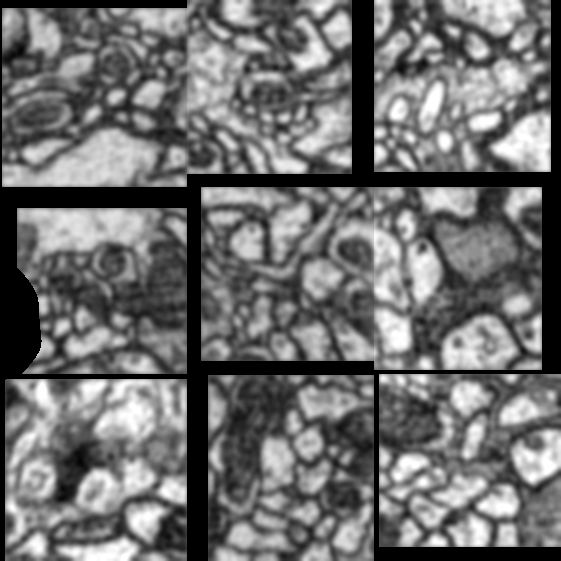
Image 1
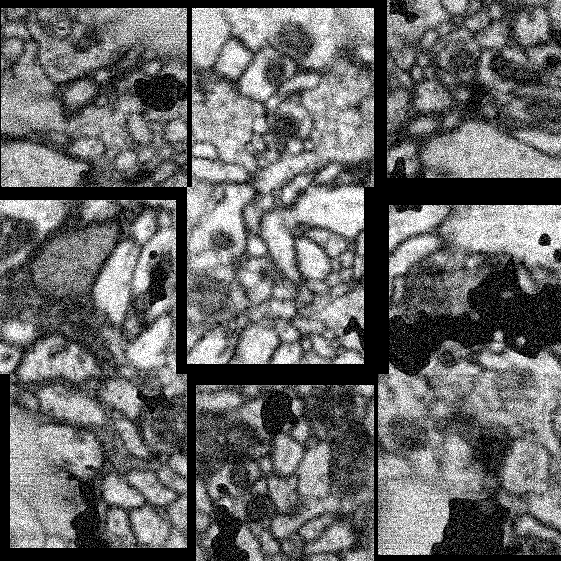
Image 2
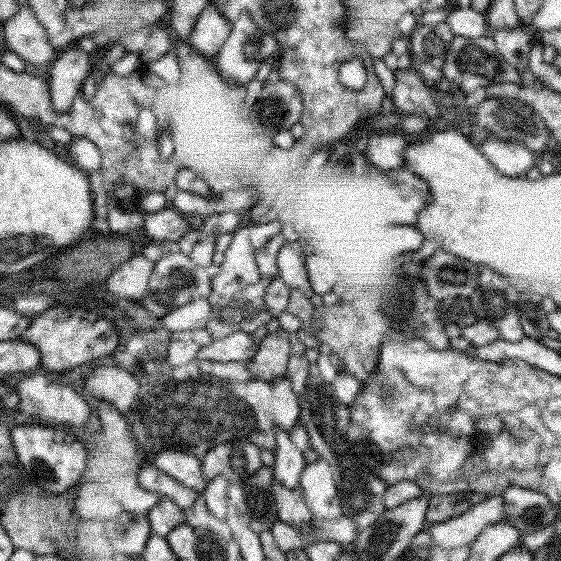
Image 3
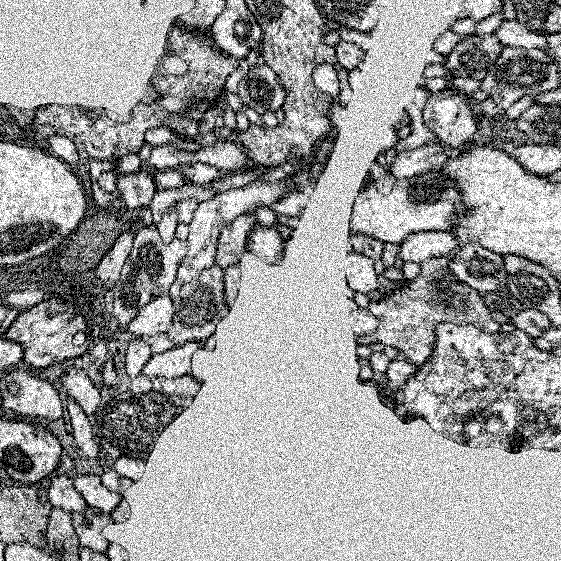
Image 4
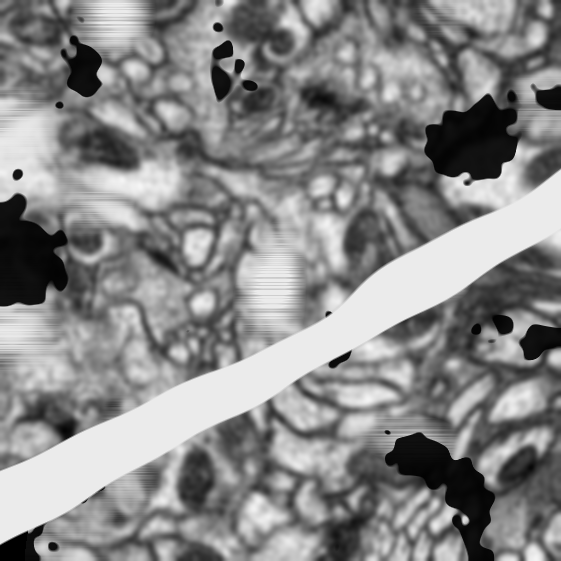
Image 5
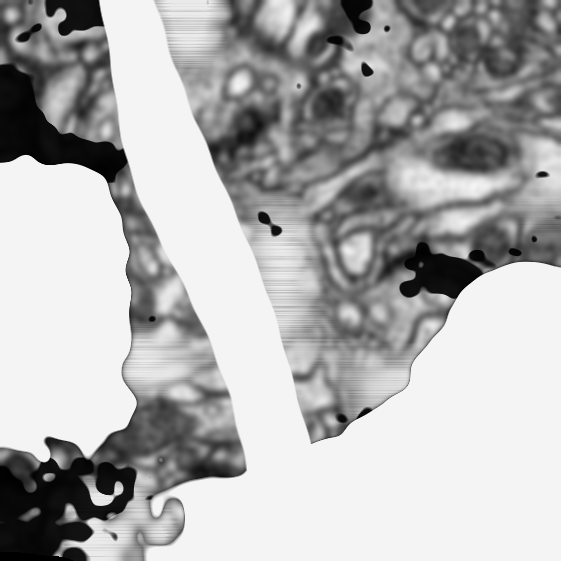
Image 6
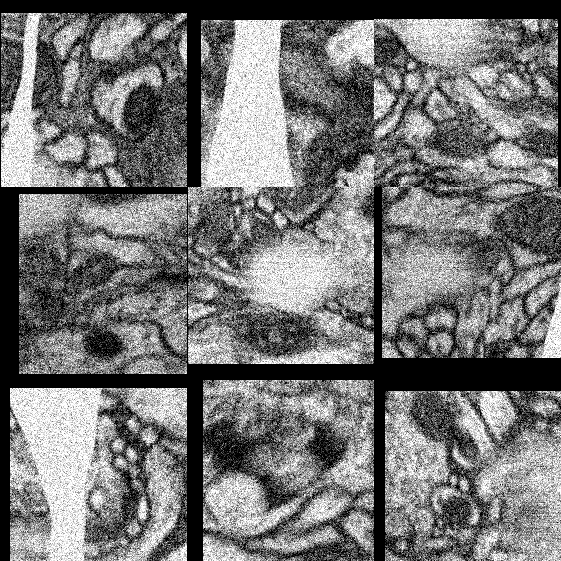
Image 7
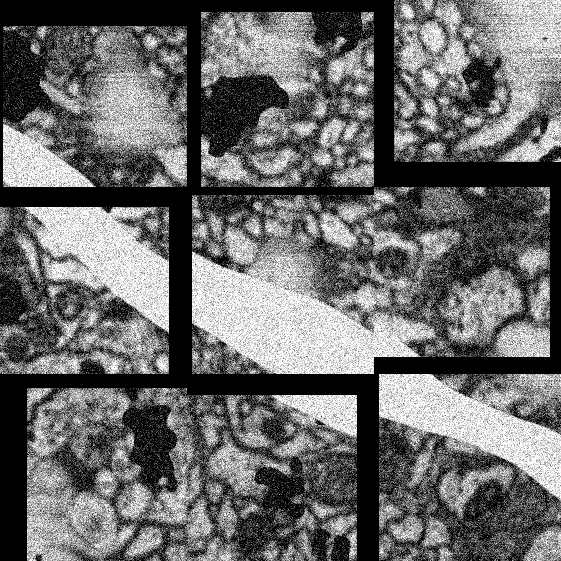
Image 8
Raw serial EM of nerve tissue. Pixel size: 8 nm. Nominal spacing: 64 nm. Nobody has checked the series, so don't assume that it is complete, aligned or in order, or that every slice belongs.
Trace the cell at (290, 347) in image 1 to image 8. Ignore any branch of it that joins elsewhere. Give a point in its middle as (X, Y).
(209, 424)

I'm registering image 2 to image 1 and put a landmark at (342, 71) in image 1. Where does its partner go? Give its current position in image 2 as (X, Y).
(227, 98)

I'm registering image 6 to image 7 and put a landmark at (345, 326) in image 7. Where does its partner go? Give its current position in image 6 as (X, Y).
(410, 143)

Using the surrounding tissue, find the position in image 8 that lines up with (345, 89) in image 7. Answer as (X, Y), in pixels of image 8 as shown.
(485, 201)

